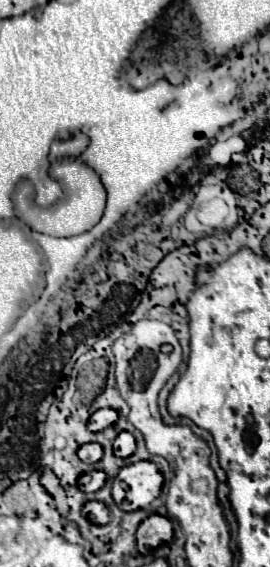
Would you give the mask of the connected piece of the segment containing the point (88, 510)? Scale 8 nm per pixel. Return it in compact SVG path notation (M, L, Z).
M89 501L82 508L82 515L96 525L105 525L109 522L109 509L99 501Z

